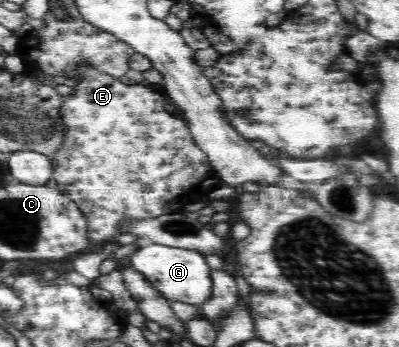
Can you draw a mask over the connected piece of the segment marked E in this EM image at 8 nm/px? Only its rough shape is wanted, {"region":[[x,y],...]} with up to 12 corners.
{"region":[[83,65],[51,157],[96,242],[221,178],[166,96]]}

